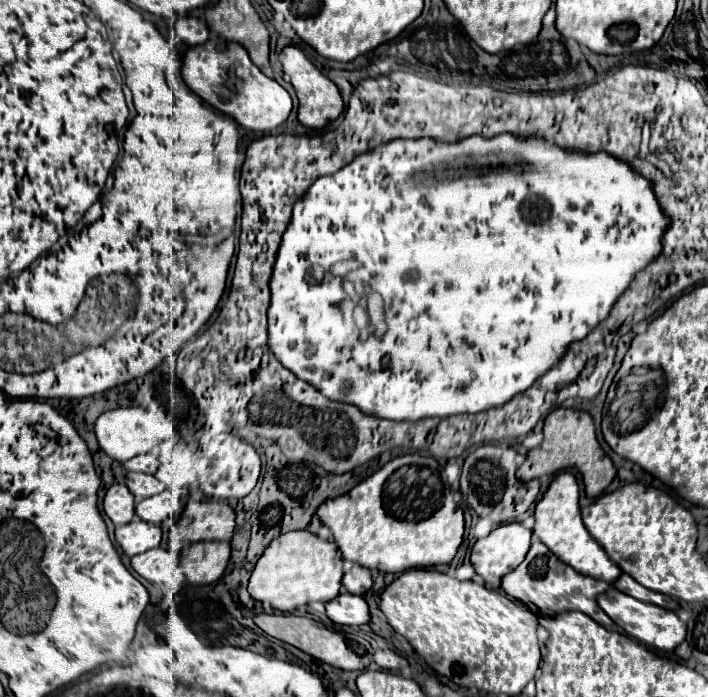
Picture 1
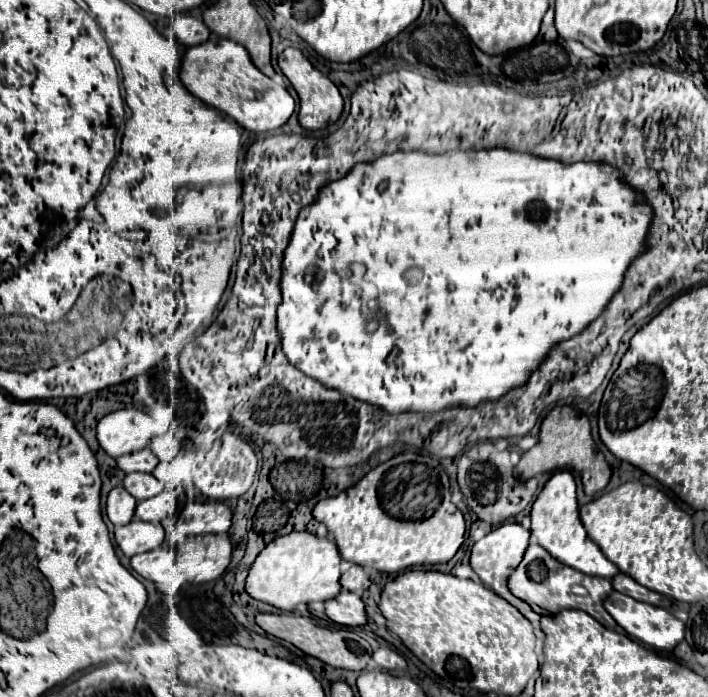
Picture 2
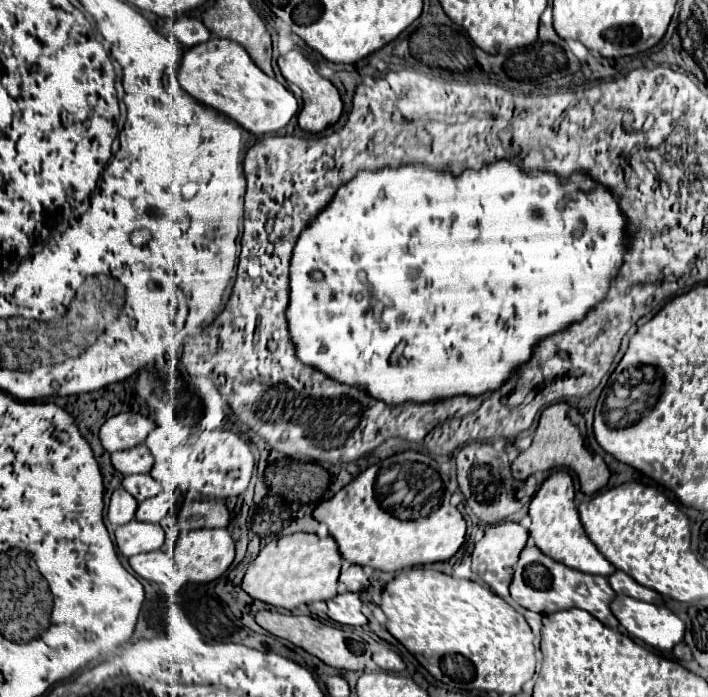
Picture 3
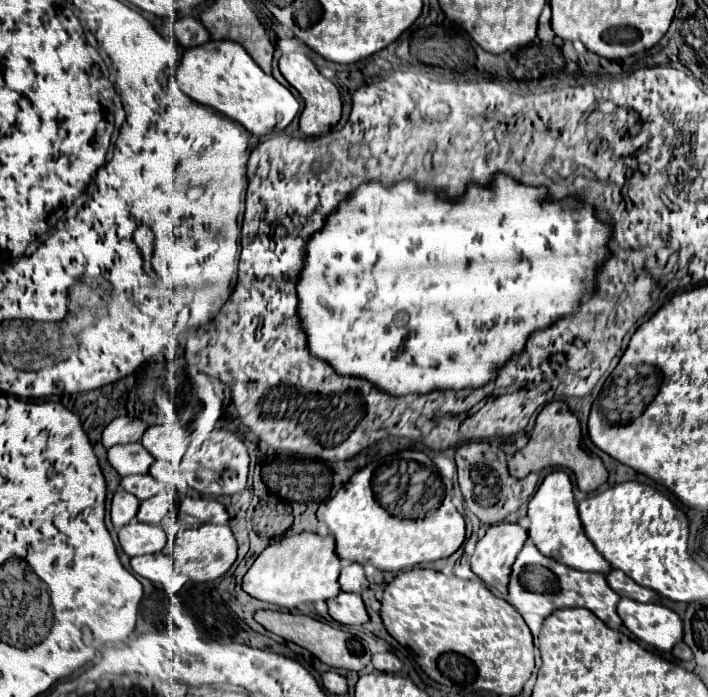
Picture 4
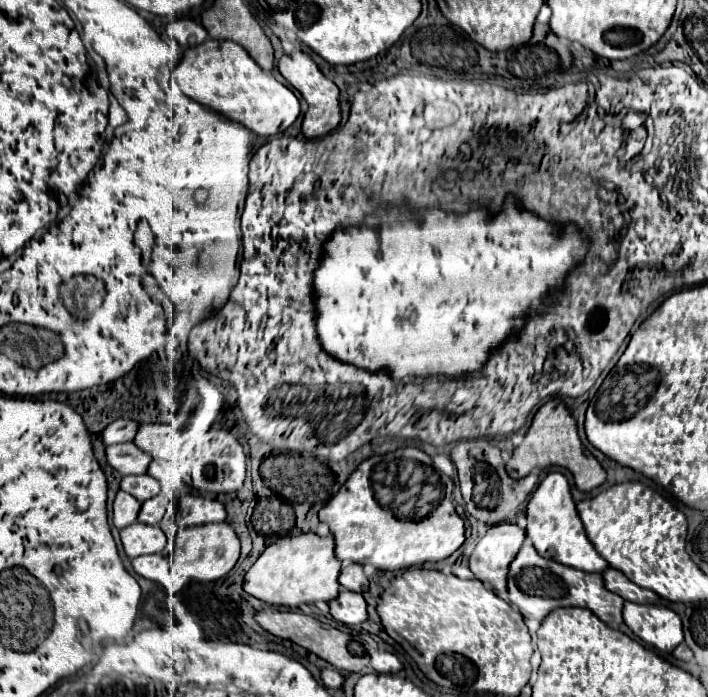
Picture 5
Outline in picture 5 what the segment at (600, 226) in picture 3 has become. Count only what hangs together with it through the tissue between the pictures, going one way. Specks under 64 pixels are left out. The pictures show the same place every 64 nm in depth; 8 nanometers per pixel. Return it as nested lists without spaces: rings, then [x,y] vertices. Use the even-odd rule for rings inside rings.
[[[508,194],[504,198],[504,204],[500,212],[488,212],[486,208],[468,210],[468,212],[448,212],[442,208],[410,208],[408,198],[402,198],[398,202],[390,202],[388,206],[376,206],[360,226],[340,226],[336,232],[324,242],[322,248],[322,262],[312,272],[312,304],[316,312],[316,336],[320,340],[320,346],[324,352],[332,354],[336,360],[352,364],[356,368],[364,368],[368,372],[380,372],[386,370],[392,380],[402,382],[408,376],[426,380],[428,376],[440,376],[440,378],[462,378],[472,372],[480,372],[484,364],[488,362],[488,356],[492,350],[500,348],[508,336],[516,336],[520,328],[524,328],[524,316],[528,312],[544,312],[548,306],[548,298],[552,290],[564,288],[564,276],[572,272],[572,268],[578,268],[584,262],[584,256],[588,254],[588,244],[584,244],[584,236],[580,236],[580,228],[576,224],[560,224],[554,220],[546,220],[544,216],[524,208],[520,204],[518,196]]]

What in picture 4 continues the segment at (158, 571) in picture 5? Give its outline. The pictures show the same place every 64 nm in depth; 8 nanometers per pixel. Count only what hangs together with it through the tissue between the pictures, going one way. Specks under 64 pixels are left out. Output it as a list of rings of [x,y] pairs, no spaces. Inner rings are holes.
[[[162,552],[130,558],[130,566],[138,576],[152,580],[152,582],[162,582],[162,578],[166,578],[174,572],[172,556],[166,556]]]

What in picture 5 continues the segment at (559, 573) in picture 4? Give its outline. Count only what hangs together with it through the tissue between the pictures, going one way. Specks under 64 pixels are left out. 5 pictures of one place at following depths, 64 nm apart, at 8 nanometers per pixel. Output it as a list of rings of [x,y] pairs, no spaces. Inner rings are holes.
[[[526,538],[508,572],[508,600],[514,604],[522,616],[528,618],[546,618],[552,610],[562,606],[580,606],[592,610],[604,624],[610,628],[618,628],[622,624],[622,604],[624,600],[604,588],[602,574],[588,574],[560,562],[542,558],[532,542]]]

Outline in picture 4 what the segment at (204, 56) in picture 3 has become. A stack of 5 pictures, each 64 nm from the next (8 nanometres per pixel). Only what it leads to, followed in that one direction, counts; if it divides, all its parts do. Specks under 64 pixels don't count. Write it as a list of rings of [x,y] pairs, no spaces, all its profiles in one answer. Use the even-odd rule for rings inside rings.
[[[208,40],[206,44],[185,50],[176,70],[176,80],[180,90],[192,96],[192,100],[212,106],[238,124],[244,124],[254,136],[284,130],[300,110],[296,96],[270,74],[264,74],[260,66],[250,60],[244,47],[232,40]]]

